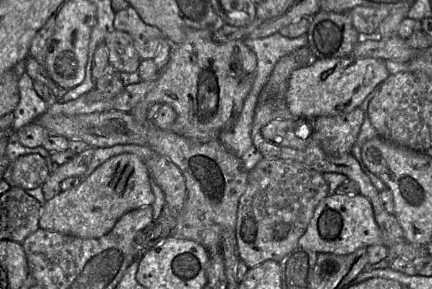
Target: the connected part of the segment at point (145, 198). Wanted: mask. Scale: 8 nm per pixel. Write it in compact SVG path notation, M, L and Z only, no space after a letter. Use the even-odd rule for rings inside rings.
M133 153L111 157L98 166L76 188L62 191L42 208L41 229L85 239L99 238L109 233L127 212L152 206L155 200L146 163Z

